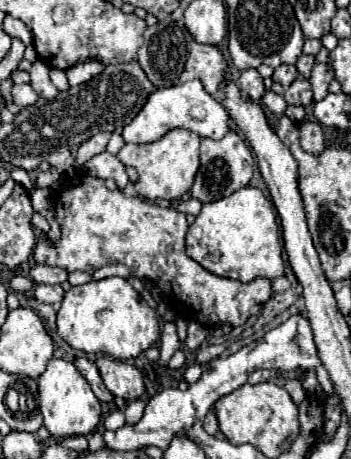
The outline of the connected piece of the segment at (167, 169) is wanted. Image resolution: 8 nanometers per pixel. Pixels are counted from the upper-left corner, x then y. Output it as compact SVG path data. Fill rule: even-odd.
M176 128L152 144L124 144L118 158L122 164L138 170L140 180L134 184L138 194L150 200L180 198L192 188L192 180L200 166L200 136L184 128Z

